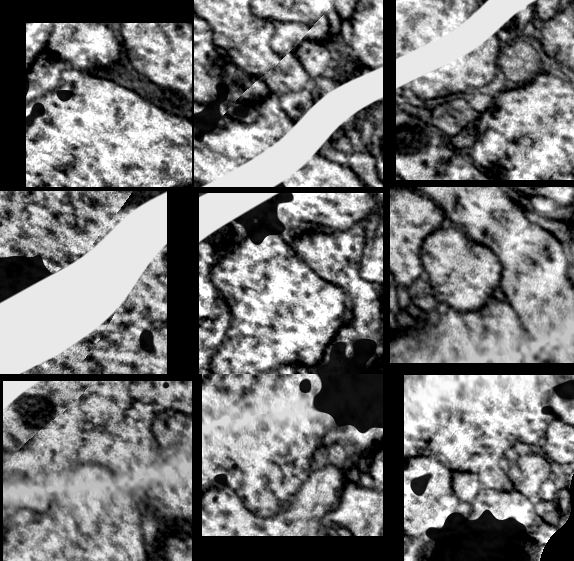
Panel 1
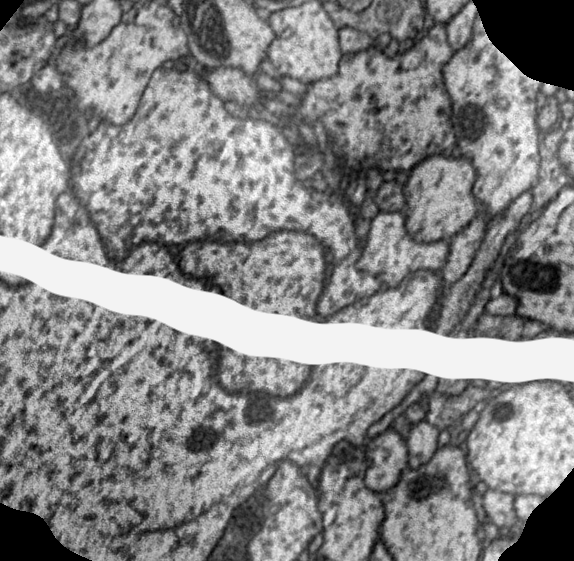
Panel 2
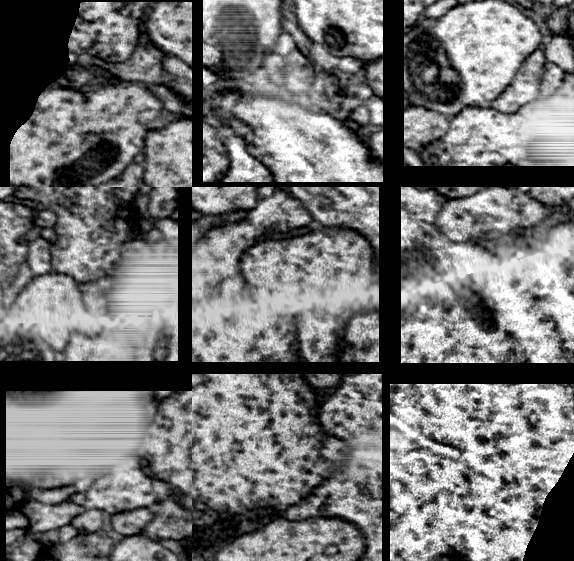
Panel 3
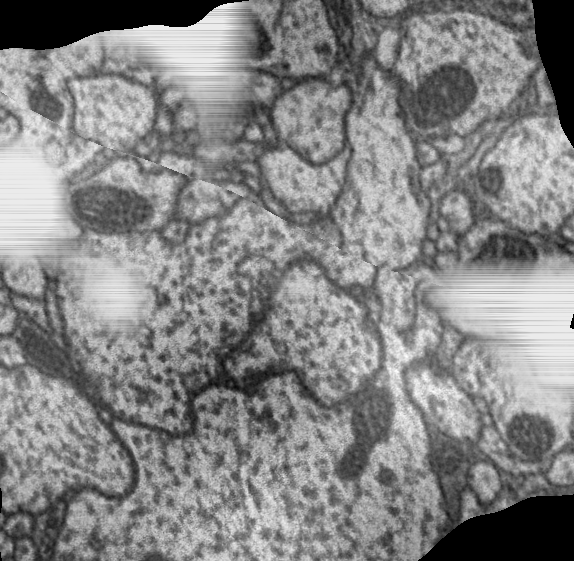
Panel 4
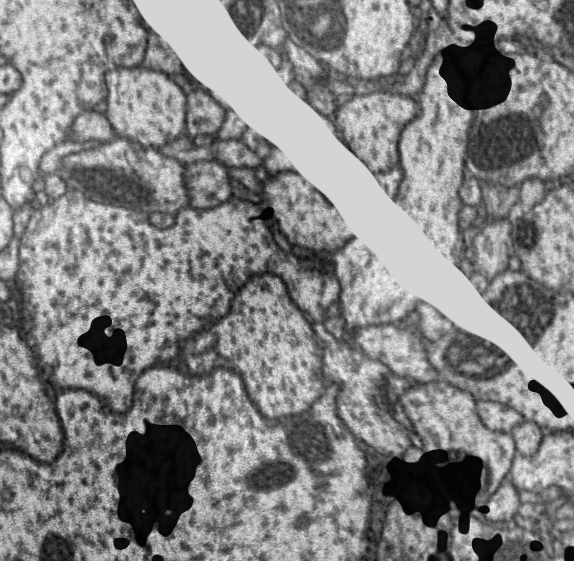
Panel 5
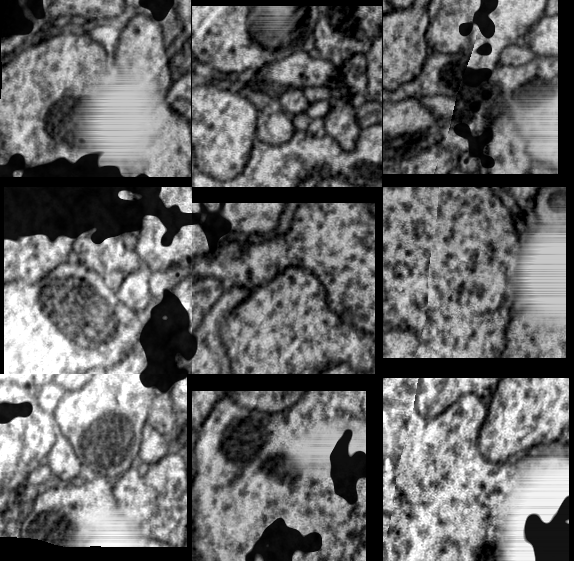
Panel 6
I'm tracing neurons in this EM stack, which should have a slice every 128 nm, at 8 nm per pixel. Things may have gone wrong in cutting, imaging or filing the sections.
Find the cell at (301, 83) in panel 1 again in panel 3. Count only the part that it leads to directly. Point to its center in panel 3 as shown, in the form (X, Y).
(413, 126)

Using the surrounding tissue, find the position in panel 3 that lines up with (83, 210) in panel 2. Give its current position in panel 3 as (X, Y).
(302, 491)

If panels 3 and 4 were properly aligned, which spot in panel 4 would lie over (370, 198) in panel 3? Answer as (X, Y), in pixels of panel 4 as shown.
(419, 331)

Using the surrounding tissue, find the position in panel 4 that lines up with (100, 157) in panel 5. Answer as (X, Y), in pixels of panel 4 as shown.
(114, 183)

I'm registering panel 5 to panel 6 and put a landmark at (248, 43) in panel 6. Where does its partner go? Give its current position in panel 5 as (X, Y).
(342, 40)

